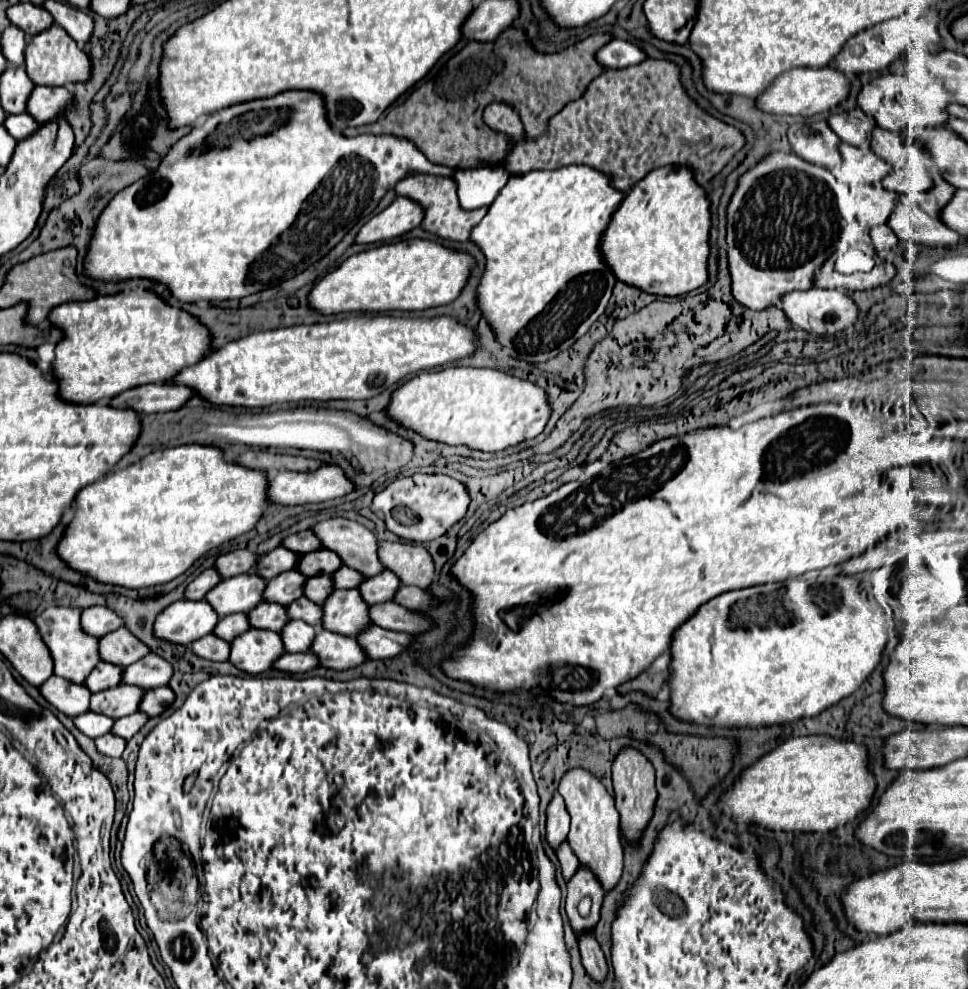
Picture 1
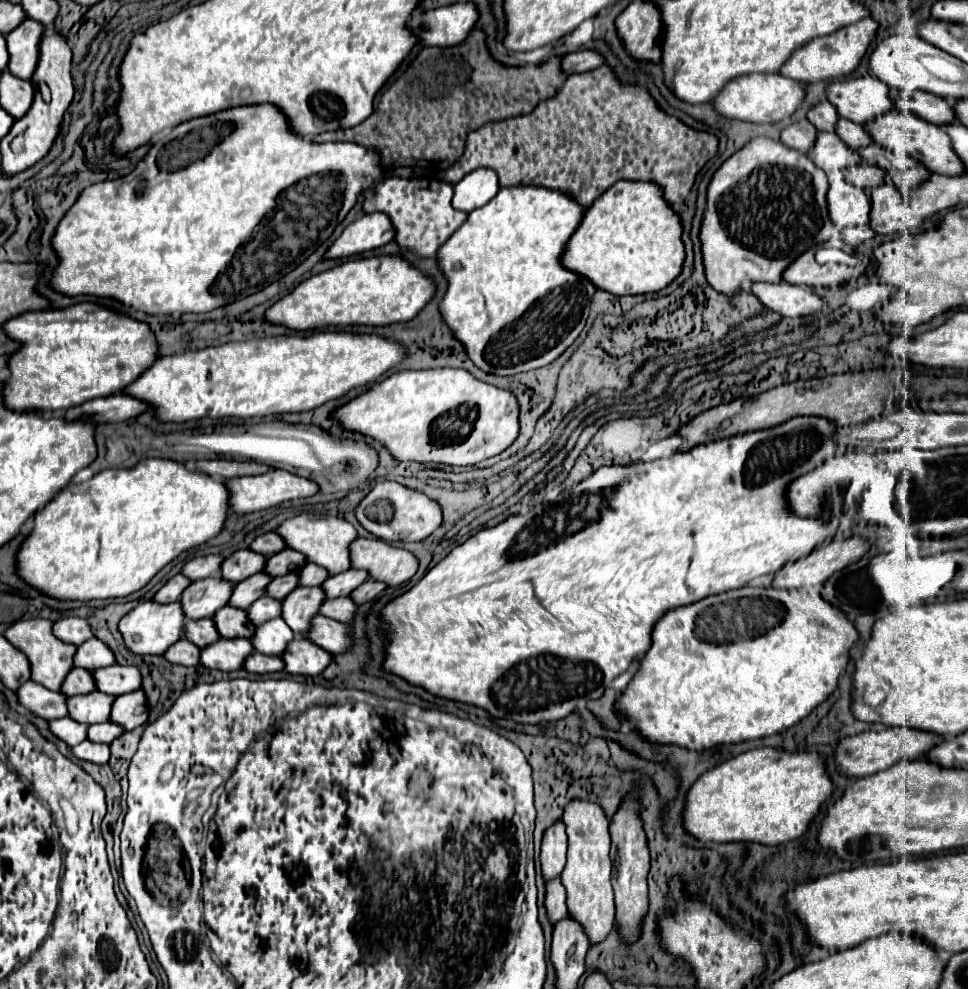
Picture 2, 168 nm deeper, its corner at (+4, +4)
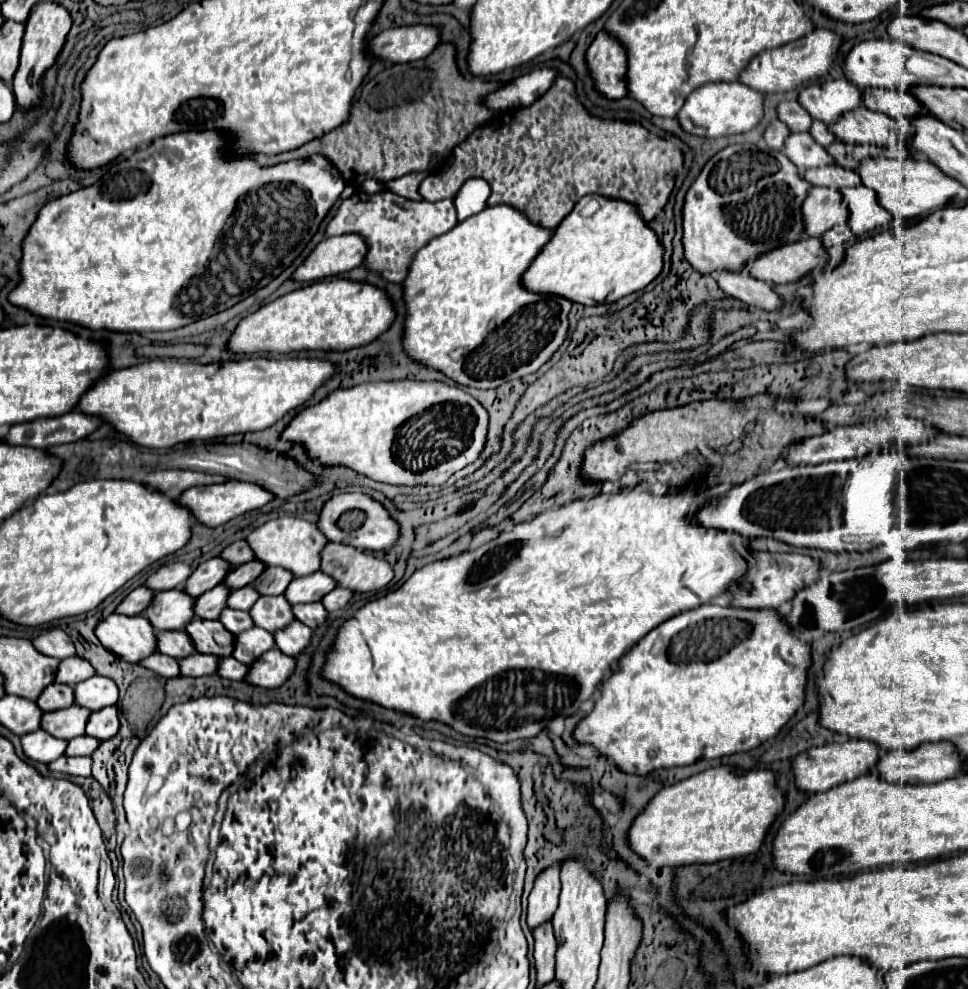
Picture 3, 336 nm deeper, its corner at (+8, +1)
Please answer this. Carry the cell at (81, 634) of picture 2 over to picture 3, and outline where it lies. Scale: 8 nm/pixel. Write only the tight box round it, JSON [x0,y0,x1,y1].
[32,629,76,659]

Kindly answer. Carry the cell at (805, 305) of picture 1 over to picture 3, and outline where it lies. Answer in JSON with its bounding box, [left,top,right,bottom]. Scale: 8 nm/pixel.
[718,271,780,311]

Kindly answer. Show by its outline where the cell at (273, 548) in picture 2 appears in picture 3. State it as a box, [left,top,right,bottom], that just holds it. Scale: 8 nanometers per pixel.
[220,541,254,567]

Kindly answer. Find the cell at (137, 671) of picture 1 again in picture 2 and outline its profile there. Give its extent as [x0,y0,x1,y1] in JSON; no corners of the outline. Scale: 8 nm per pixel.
[94,666,142,694]

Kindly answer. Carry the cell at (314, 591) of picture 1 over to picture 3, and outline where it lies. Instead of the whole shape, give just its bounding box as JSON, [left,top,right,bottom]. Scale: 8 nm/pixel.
[226,585,260,611]

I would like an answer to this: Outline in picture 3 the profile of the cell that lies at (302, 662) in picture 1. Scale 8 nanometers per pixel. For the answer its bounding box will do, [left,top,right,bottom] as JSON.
[216,657,248,679]

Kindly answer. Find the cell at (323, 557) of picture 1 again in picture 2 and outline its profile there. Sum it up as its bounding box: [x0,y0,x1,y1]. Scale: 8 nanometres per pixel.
[264,550,308,576]

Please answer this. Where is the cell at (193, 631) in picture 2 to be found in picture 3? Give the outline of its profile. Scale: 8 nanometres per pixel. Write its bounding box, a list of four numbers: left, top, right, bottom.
[156,631,196,659]

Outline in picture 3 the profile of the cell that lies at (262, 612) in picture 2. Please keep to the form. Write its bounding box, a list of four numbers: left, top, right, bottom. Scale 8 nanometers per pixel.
[220,607,254,635]

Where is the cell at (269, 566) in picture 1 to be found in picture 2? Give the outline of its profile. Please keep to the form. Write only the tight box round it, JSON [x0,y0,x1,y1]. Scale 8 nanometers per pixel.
[222,550,264,582]

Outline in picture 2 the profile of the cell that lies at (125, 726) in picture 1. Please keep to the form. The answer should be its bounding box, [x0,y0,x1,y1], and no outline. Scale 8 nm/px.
[88,722,124,744]

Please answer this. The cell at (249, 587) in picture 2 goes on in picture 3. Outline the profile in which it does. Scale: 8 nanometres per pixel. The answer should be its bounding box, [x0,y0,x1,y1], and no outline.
[196,585,228,619]

